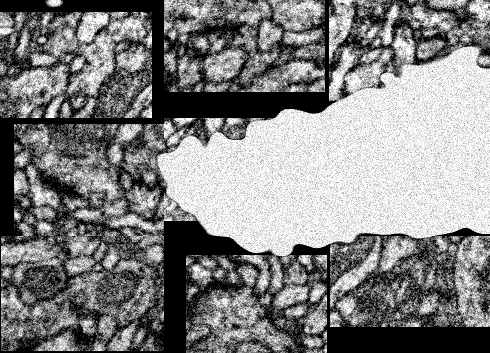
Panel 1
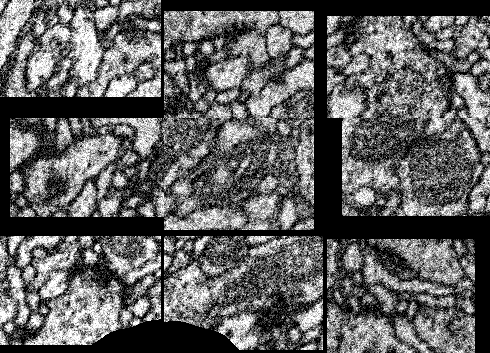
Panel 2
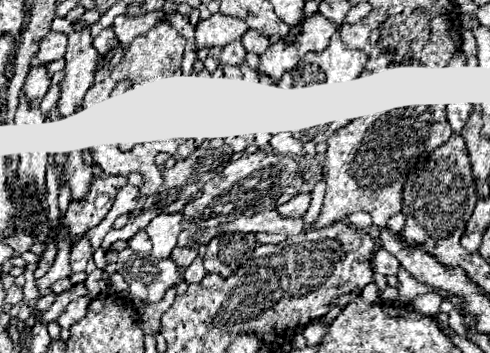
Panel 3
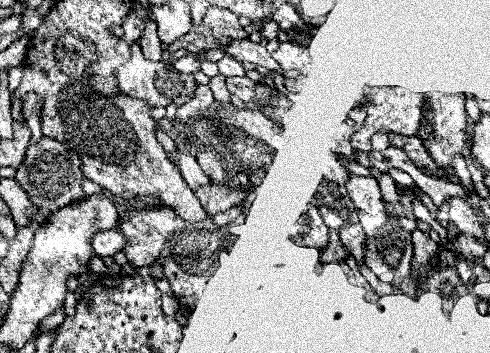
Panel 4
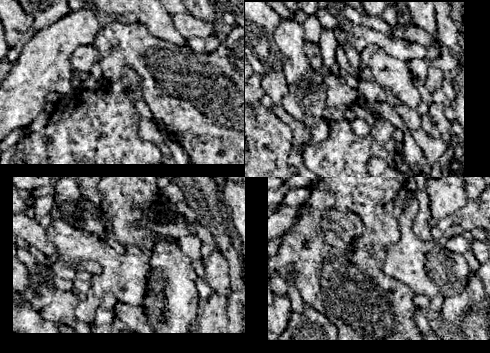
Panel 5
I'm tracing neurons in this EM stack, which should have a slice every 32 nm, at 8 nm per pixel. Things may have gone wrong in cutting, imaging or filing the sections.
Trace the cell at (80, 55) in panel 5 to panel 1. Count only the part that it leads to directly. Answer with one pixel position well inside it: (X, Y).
(19, 184)

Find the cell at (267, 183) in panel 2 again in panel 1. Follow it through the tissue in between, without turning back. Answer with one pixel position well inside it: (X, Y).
(428, 306)

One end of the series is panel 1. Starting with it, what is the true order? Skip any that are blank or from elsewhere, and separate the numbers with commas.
1, 2, 3, 4, 5

